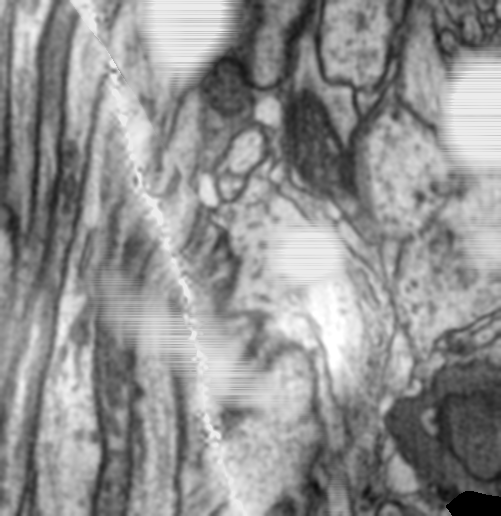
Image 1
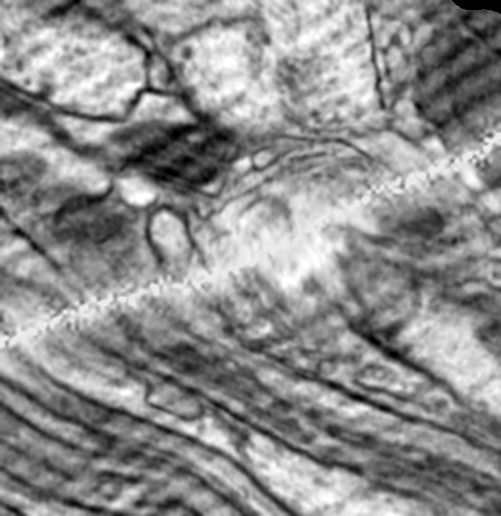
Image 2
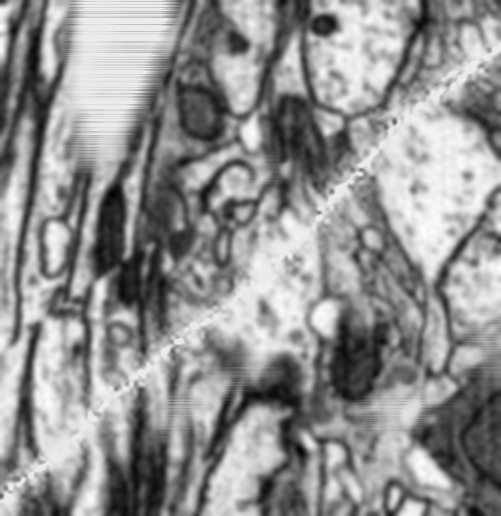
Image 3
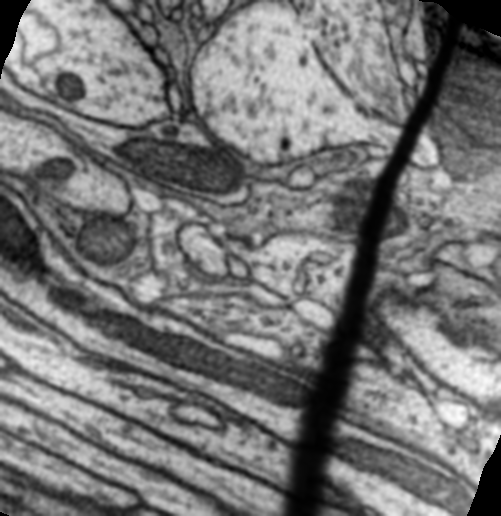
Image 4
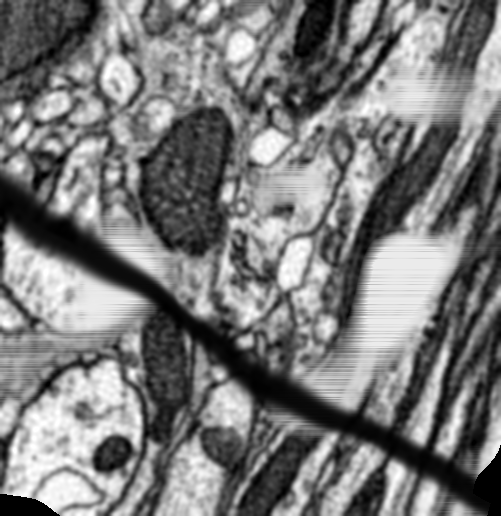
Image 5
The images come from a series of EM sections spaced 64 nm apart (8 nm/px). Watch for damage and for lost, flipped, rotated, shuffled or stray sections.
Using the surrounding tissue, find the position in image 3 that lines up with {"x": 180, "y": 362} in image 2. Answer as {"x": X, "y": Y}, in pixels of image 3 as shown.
{"x": 99, "y": 239}

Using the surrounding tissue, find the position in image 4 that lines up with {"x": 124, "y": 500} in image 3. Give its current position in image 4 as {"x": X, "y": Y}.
{"x": 403, "y": 463}

